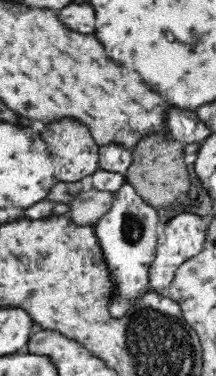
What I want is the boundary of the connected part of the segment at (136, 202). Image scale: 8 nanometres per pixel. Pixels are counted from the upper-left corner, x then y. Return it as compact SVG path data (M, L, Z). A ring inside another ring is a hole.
M125 181L114 195L111 209L94 225L109 266L120 282L121 300L111 305L111 312L123 314L129 297L137 297L148 283L148 269L156 257L159 218L154 207L147 205L129 182Z

